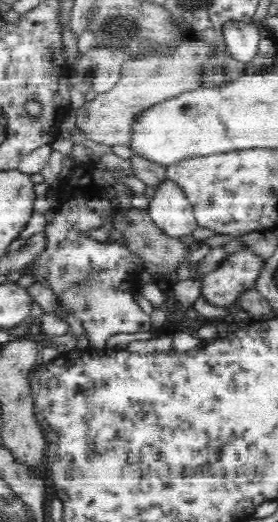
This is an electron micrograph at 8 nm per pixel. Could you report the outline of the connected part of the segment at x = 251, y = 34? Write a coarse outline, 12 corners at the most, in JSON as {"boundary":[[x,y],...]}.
{"boundary":[[228,23],[227,52],[246,67],[258,55],[253,23]]}

